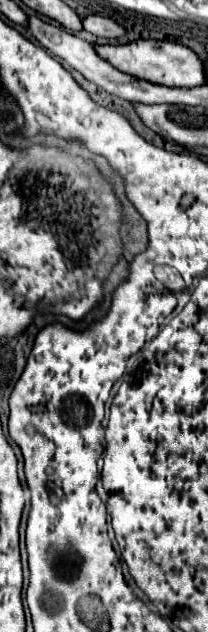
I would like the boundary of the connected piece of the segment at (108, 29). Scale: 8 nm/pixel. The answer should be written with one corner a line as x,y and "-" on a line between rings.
87,16
83,18
85,22
85,30
95,34
95,36
101,36
101,38
111,38
111,40
117,40
121,36
127,34
127,30
117,24
113,18
105,18
105,16

